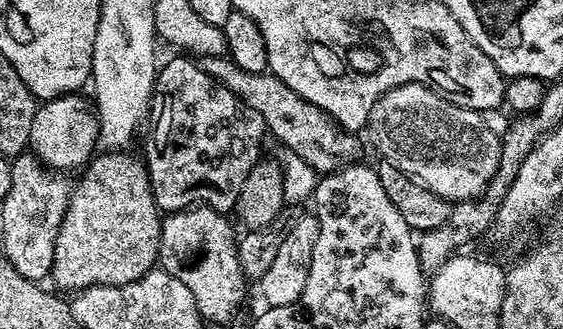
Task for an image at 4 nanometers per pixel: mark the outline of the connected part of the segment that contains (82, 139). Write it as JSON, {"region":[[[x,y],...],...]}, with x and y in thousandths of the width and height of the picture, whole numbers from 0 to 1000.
{"region":[[[140,280],[108,286],[101,298],[82,301],[62,337],[52,456],[85,517],[139,520],[155,505],[171,465],[176,429],[176,353],[163,301],[146,298],[147,292]]]}

